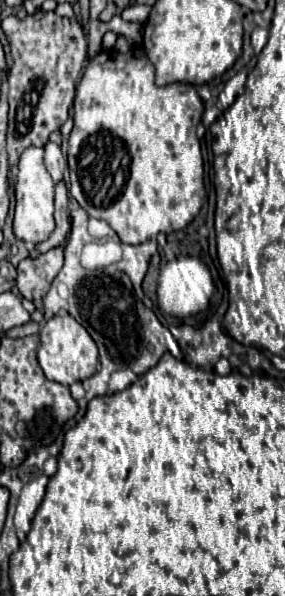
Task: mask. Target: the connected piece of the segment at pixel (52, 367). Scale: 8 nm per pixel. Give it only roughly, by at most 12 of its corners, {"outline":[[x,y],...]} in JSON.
{"outline":[[70,314],[40,328],[38,364],[70,386],[98,368],[98,348]]}

